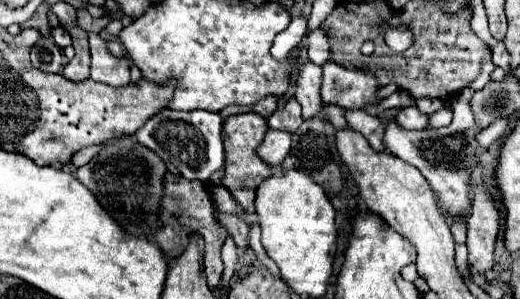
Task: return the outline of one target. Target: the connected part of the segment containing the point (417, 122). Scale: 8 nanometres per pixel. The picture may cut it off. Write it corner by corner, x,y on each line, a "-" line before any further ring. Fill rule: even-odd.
405,107
397,113
395,121
403,127
403,129
425,129
429,125
429,115
419,111
417,107

